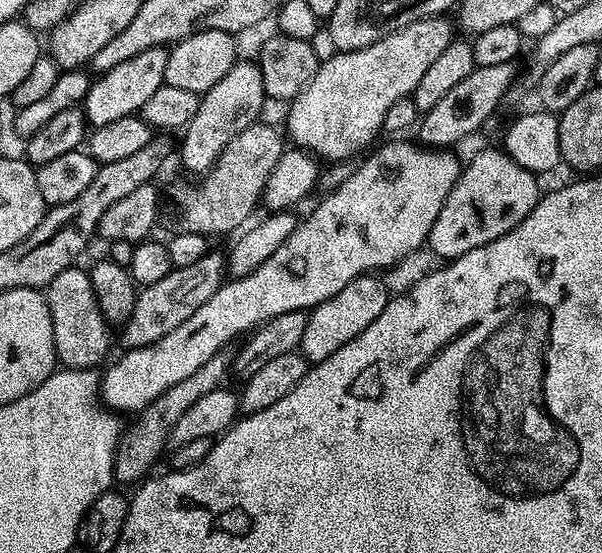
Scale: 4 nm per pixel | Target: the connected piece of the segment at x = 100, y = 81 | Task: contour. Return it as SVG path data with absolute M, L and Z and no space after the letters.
M166 48L141 51L141 55L125 59L125 63L117 63L117 67L113 67L108 73L98 74L91 82L87 98L81 103L86 124L91 127L108 125L117 119L136 116L155 94L157 87L164 85L167 55Z

